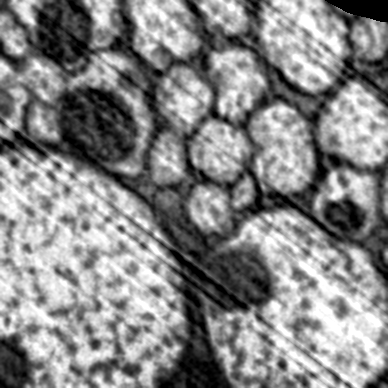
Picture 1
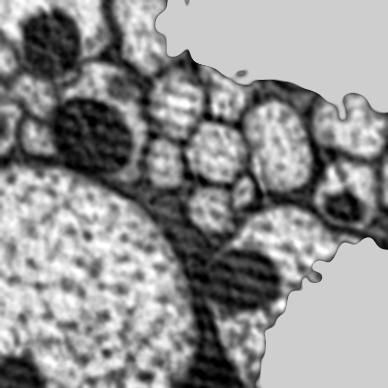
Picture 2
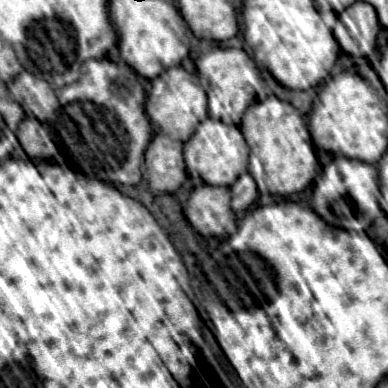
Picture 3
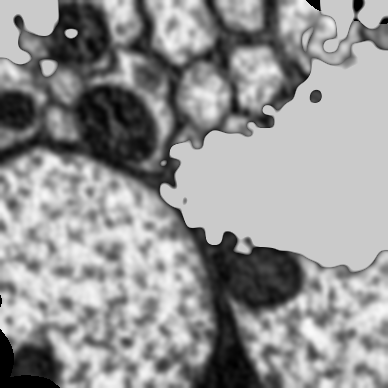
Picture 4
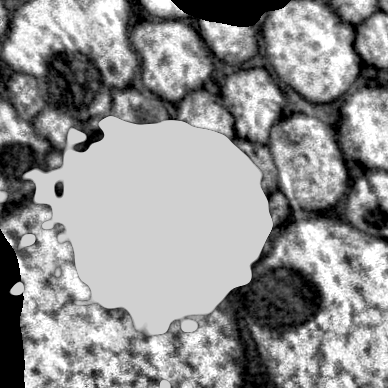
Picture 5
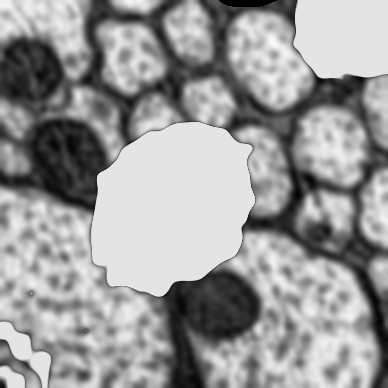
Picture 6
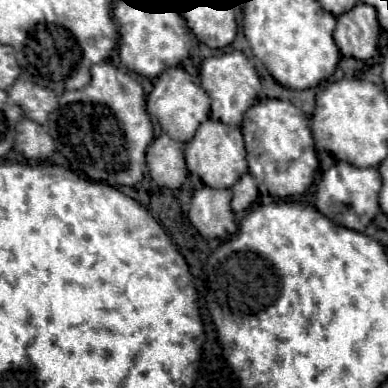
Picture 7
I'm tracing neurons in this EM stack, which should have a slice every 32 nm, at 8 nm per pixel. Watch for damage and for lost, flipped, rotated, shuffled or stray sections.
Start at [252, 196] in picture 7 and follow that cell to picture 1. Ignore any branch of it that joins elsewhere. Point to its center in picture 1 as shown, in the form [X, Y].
[245, 195]

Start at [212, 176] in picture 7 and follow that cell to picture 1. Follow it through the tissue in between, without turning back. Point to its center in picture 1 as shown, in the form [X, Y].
[226, 150]

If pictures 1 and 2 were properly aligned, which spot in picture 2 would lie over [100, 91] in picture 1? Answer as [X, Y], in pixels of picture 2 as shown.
[92, 101]

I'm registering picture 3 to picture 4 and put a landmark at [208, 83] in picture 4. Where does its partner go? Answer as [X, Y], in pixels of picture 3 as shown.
[181, 91]

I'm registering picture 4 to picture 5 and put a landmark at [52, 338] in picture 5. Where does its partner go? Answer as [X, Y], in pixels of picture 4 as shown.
[30, 290]

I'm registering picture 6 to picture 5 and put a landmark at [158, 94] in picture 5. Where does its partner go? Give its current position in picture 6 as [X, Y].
[113, 90]

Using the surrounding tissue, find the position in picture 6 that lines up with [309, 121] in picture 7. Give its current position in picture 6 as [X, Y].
[287, 145]

